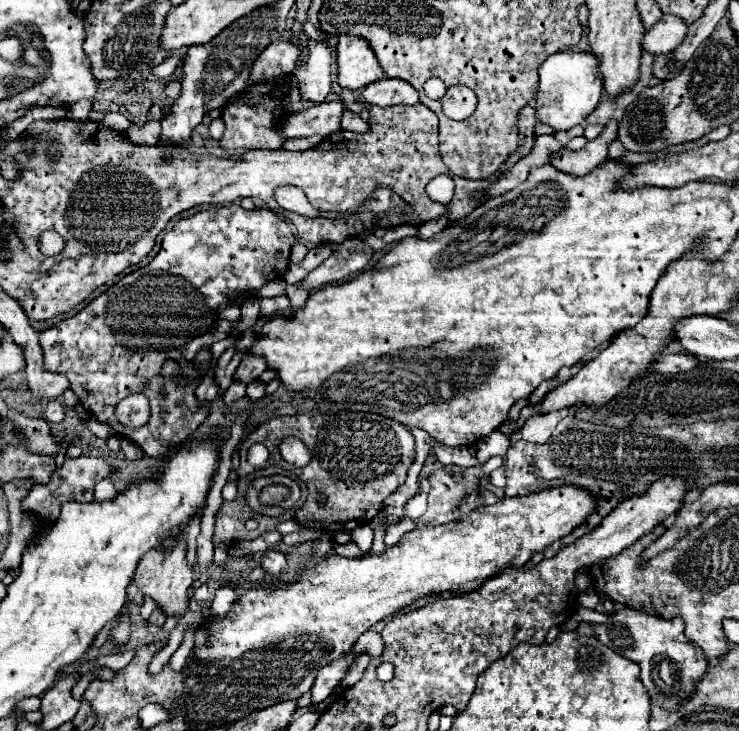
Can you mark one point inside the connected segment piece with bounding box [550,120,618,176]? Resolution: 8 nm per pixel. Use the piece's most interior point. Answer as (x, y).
(582, 162)

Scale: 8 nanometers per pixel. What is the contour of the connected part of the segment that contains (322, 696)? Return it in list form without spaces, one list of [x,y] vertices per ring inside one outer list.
[[[356,654],[332,660],[328,666],[324,666],[318,672],[318,678],[316,678],[314,686],[312,686],[312,702],[314,704],[326,700],[332,694],[332,690],[346,678],[346,674],[348,674],[354,658],[356,658]]]

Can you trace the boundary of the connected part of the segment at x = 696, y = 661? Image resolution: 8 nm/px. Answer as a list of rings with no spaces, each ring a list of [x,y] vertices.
[[[622,608],[612,612],[606,624],[594,624],[594,634],[604,646],[640,666],[640,678],[652,704],[670,712],[678,710],[678,706],[692,696],[696,682],[706,674],[708,668],[704,652],[698,646],[694,648],[690,642],[682,642],[686,636],[684,622],[680,618],[664,620],[646,610]]]

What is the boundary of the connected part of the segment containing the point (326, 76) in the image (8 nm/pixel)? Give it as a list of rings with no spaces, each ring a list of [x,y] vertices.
[[[312,42],[308,46],[306,66],[294,70],[300,86],[300,98],[312,104],[322,104],[330,92],[330,48],[326,42]]]

